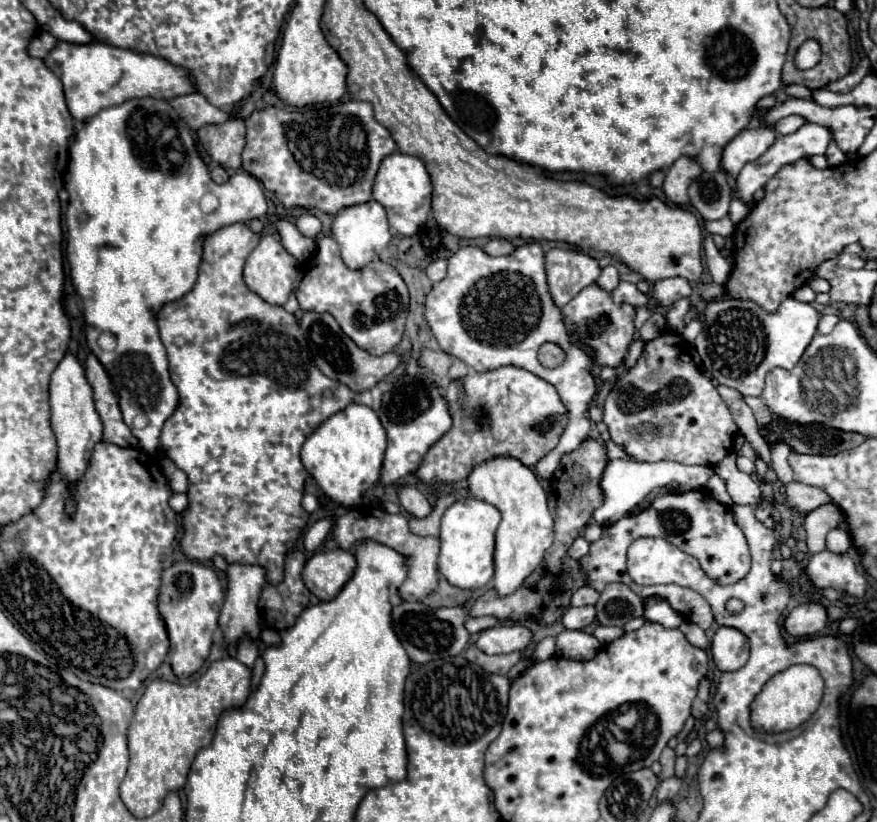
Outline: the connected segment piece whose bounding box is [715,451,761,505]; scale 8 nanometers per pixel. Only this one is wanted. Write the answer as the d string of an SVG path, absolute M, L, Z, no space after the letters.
M731 451L715 467L715 473L725 481L727 493L731 495L733 503L739 503L739 505L757 505L761 501L761 487L759 487L759 483L751 475L741 473L735 467L735 459L737 459L737 453Z

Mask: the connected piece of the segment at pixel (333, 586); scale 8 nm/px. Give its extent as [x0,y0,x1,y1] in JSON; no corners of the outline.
[303,547,355,601]

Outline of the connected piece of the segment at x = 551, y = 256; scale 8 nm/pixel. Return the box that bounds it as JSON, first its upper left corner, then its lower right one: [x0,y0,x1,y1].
[545,247,601,307]

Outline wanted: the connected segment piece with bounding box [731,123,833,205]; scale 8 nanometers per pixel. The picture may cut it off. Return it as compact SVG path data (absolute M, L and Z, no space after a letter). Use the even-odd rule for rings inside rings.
M807 123L803 125L803 129L791 133L791 135L781 135L779 141L775 141L775 145L771 145L771 149L759 157L759 161L753 161L753 163L747 163L741 173L737 175L735 179L735 187L731 189L731 197L733 199L739 199L743 201L745 205L755 205L755 191L765 187L765 183L783 167L783 165L789 165L789 163L795 163L797 159L805 157L805 155L823 155L831 143L831 133L827 129L823 129L821 125L815 125L815 123Z

